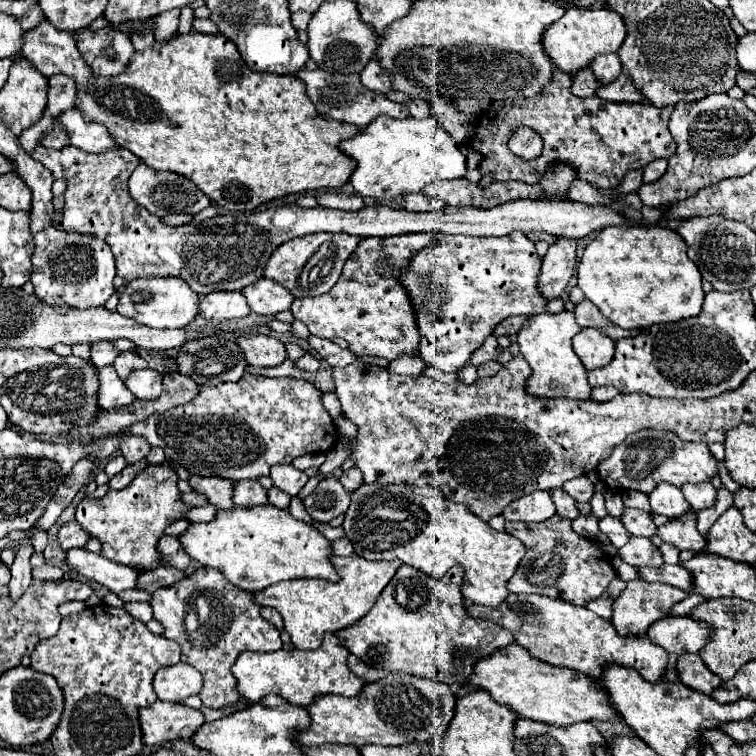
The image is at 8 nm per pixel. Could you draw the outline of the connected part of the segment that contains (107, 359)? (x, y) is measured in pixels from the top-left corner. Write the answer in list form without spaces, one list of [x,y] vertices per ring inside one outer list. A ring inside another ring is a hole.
[[[100,340],[100,342],[90,344],[90,348],[92,348],[90,360],[96,368],[112,364],[116,356],[124,350],[136,350],[136,346],[130,340]]]

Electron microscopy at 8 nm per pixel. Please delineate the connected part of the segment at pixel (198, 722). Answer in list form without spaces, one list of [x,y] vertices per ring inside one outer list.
[[[156,700],[148,708],[138,708],[138,714],[142,740],[148,746],[188,740],[204,724],[204,714],[200,710],[162,700]]]

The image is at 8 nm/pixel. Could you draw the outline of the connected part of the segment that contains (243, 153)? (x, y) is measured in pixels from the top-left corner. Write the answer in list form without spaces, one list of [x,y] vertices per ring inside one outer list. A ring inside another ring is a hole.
[[[188,32],[188,34],[174,34],[170,40],[166,42],[154,42],[150,48],[146,48],[144,52],[134,52],[134,56],[130,58],[128,66],[124,68],[124,72],[120,72],[118,76],[98,76],[92,74],[88,86],[84,90],[78,90],[76,94],[76,104],[74,104],[82,116],[86,120],[94,120],[102,126],[106,126],[108,134],[114,138],[116,146],[130,150],[132,154],[136,154],[142,162],[146,162],[146,166],[154,168],[154,170],[166,170],[166,172],[176,172],[186,176],[188,180],[192,180],[210,200],[214,200],[218,206],[230,210],[230,212],[244,212],[244,210],[254,210],[264,202],[270,202],[274,198],[282,198],[288,194],[296,194],[296,192],[304,192],[304,190],[318,190],[318,188],[338,188],[342,184],[346,184],[350,180],[350,174],[354,170],[354,160],[350,160],[348,156],[344,156],[338,150],[338,142],[344,138],[352,138],[354,134],[358,134],[358,128],[346,122],[336,122],[330,118],[324,118],[320,114],[314,112],[314,104],[310,104],[310,98],[306,96],[306,88],[302,84],[302,80],[298,80],[296,76],[280,76],[280,74],[266,74],[266,72],[254,72],[246,66],[246,62],[240,58],[236,46],[226,40],[222,34],[200,34],[200,32]]]

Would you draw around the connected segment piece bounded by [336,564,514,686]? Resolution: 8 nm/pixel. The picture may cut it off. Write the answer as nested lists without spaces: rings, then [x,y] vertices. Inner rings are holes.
[[[402,564],[390,584],[382,590],[372,610],[356,624],[338,630],[336,636],[346,644],[350,654],[358,656],[364,664],[458,686],[472,672],[474,662],[490,656],[496,648],[504,648],[514,642],[510,630],[496,626],[492,620],[476,620],[466,612],[460,584],[462,572],[458,566],[442,580],[434,580],[424,572]],[[456,650],[466,652],[466,658],[458,662],[458,668]]]

